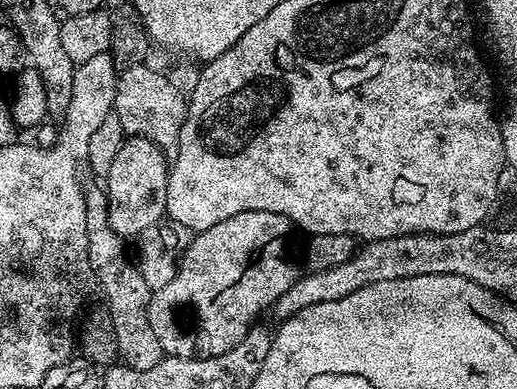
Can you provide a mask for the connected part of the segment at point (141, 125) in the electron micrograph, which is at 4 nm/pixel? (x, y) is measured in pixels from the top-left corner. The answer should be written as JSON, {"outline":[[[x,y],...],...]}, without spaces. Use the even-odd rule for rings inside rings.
{"outline":[[[147,62],[134,64],[120,71],[114,114],[121,120],[128,137],[143,136],[163,152],[174,154],[179,148],[181,126],[187,117],[188,97],[165,73],[149,65]]]}

